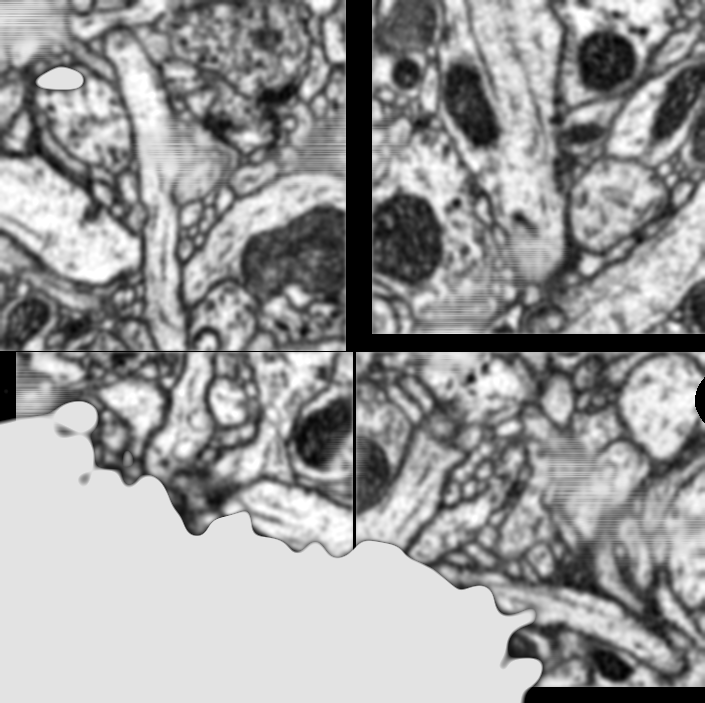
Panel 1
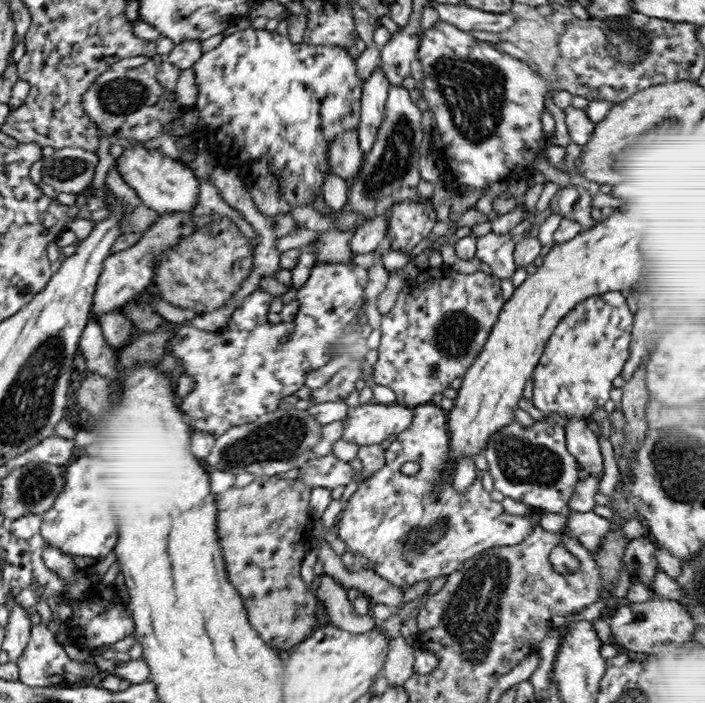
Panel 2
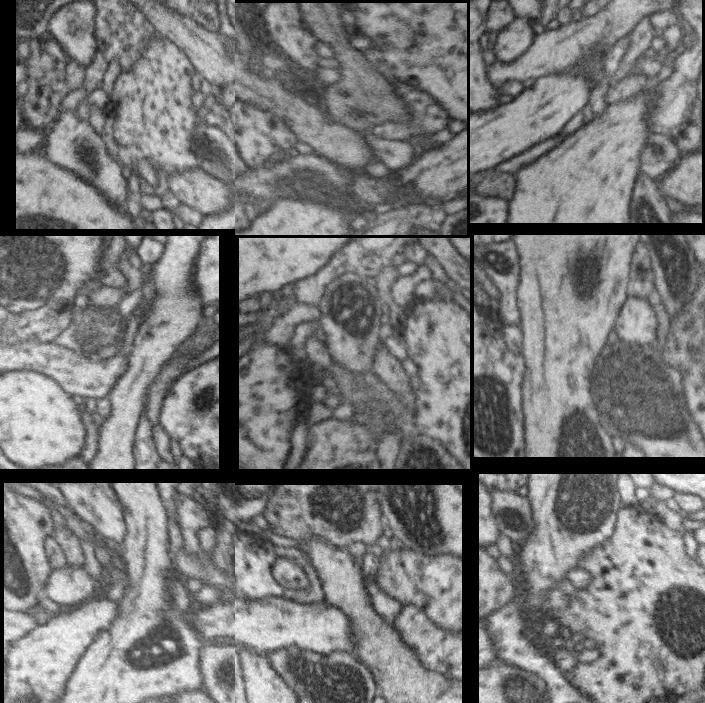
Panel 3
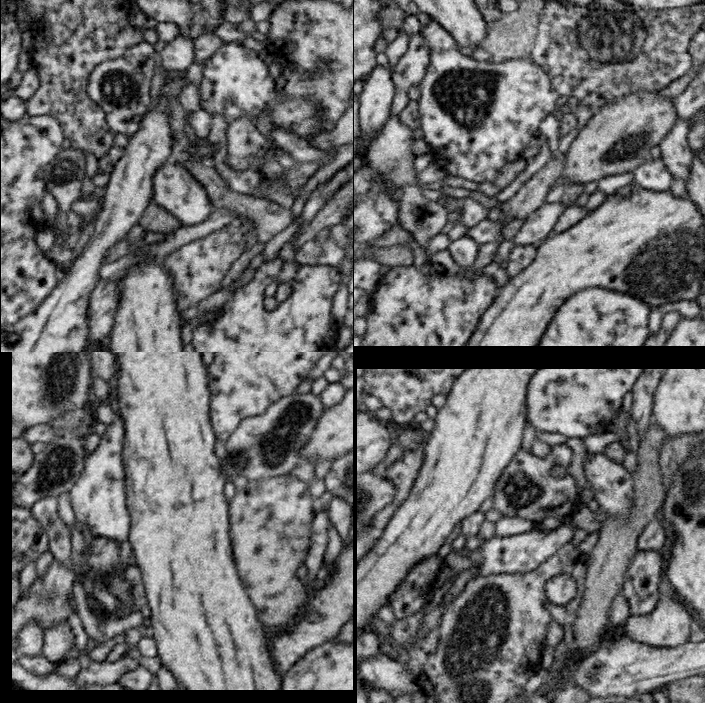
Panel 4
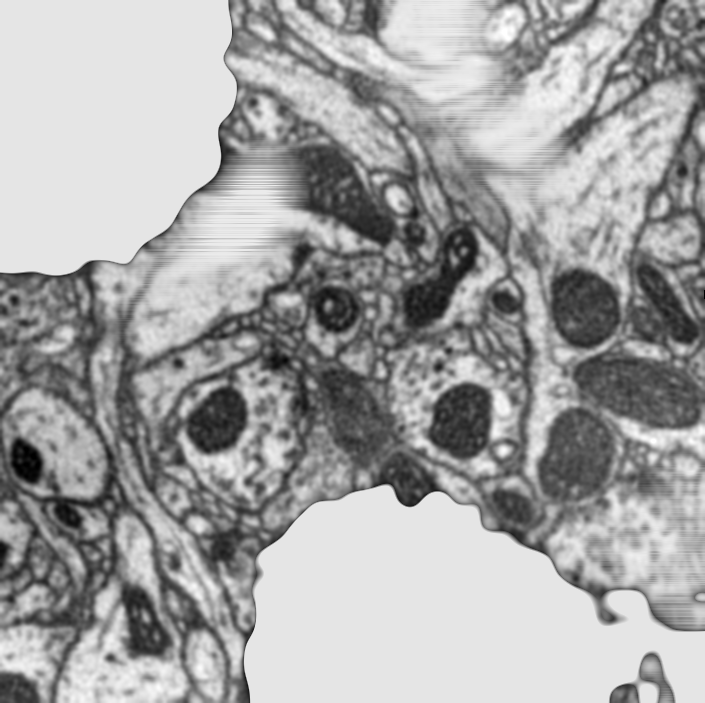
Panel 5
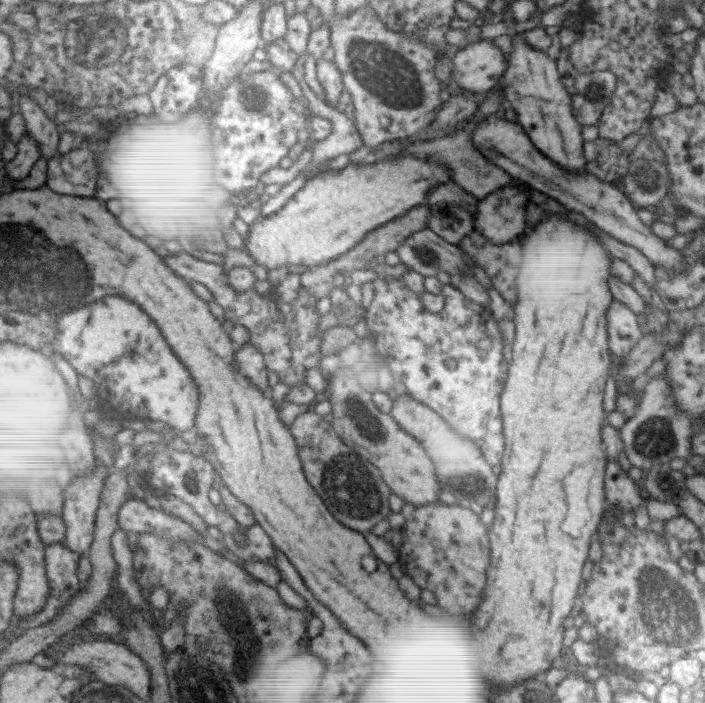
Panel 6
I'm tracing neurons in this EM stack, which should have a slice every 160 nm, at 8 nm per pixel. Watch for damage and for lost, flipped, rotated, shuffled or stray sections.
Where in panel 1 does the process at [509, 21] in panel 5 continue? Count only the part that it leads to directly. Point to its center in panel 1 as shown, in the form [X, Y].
[229, 403]

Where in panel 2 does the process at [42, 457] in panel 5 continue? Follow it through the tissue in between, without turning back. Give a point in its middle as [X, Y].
[687, 359]

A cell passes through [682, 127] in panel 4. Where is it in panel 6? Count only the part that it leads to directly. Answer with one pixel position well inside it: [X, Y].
[44, 132]

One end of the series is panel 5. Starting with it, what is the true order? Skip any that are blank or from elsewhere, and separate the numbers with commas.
5, 3, 1, 6, 4, 2

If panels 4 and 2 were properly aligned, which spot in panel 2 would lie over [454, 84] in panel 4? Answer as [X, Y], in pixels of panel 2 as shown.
[448, 67]

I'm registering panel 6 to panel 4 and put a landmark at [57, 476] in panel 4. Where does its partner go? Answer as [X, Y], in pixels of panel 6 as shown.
[659, 489]

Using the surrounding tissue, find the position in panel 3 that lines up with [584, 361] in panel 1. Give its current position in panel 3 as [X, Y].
[97, 363]

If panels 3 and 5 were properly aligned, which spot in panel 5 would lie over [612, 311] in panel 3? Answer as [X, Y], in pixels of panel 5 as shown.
[615, 339]

